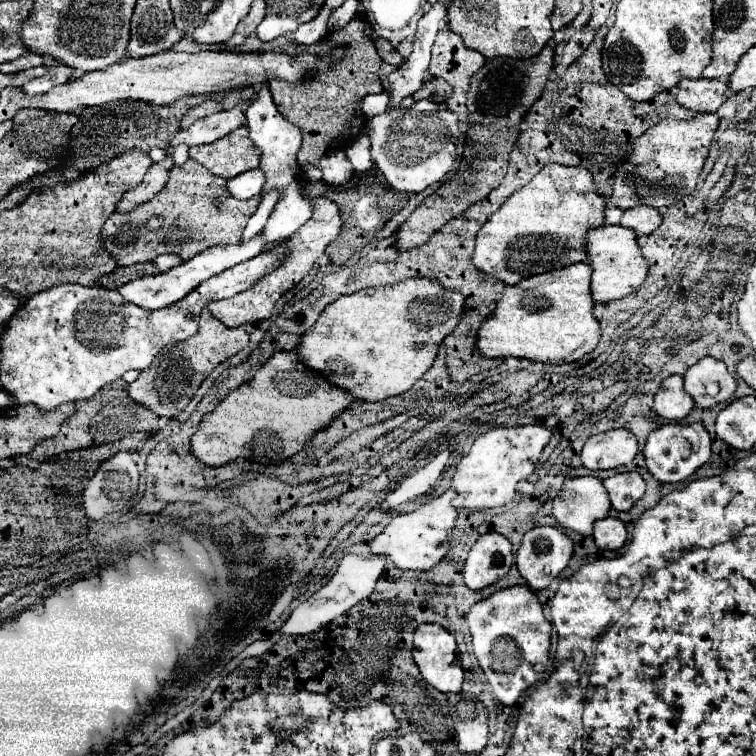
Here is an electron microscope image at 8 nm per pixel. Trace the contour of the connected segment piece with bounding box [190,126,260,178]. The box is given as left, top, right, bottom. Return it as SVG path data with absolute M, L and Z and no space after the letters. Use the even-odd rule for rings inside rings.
M240 126L232 134L212 142L190 148L190 158L200 162L212 174L234 178L258 166L258 150L248 138L248 128Z

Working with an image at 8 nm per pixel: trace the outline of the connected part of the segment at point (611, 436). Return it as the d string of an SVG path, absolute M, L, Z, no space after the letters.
M608 430L596 436L590 436L580 452L584 468L608 470L632 462L638 452L638 444L632 432L628 430Z

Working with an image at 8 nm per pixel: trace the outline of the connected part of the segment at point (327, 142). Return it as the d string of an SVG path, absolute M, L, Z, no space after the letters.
M352 20L340 32L332 32L322 42L328 46L328 50L338 44L346 44L350 50L340 62L336 62L336 66L332 66L332 70L316 74L316 78L308 78L308 82L300 86L284 80L272 80L268 84L278 110L302 130L302 148L298 152L300 166L318 166L318 160L324 152L332 148L346 148L362 132L366 122L366 116L360 108L362 98L382 92L382 84L376 74L382 58L378 56L374 42L370 38L364 38L362 22Z

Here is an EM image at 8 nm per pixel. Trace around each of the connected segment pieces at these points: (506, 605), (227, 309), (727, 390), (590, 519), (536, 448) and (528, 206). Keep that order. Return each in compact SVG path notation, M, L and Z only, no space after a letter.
M510 586L480 600L468 612L468 628L472 634L474 654L484 670L496 698L514 706L522 692L542 680L548 666L552 626L542 614L542 606L528 586Z
M324 196L316 198L312 202L312 218L298 232L294 232L290 238L284 240L284 244L288 244L288 254L284 256L282 264L274 272L270 272L264 278L260 278L246 292L240 292L240 294L232 296L232 298L210 302L208 304L210 314L216 320L220 320L222 324L230 326L230 328L236 328L236 326L242 326L242 324L256 324L256 322L260 322L264 318L270 318L272 308L278 302L278 298L282 294L286 294L288 290L292 290L310 272L310 268L314 266L314 262L324 254L326 246L338 236L340 226L342 226L342 222L340 222L338 206L334 202L330 202L328 198L324 198Z
M704 356L684 374L684 390L700 408L712 408L726 402L736 390L736 378L728 372L726 364Z
M596 476L568 478L554 498L552 512L562 528L590 536L594 522L608 516L610 498Z
M524 424L514 428L494 428L476 438L470 452L460 460L452 476L452 488L458 494L452 500L452 506L456 510L482 510L508 504L516 494L516 484L520 480L526 480L534 472L540 452L544 450L552 434L554 430L546 424Z
M546 164L542 170L518 192L514 192L480 228L474 242L472 262L478 270L494 276L506 284L516 284L532 274L564 268L586 258L586 232L604 224L604 198L592 184L592 174L584 166Z

